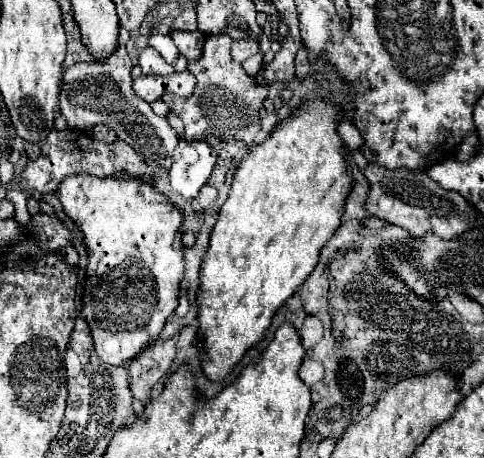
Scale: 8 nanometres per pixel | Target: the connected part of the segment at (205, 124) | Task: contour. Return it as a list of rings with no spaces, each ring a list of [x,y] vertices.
[[[212,34],[206,38],[202,46],[202,54],[198,60],[188,62],[188,72],[196,78],[196,88],[190,98],[178,98],[176,94],[166,92],[162,100],[174,110],[184,122],[184,140],[196,142],[204,140],[206,144],[216,148],[218,162],[212,170],[212,178],[208,184],[212,188],[222,188],[226,180],[226,172],[236,156],[240,156],[260,132],[260,108],[264,108],[264,100],[268,96],[266,86],[254,86],[254,80],[242,70],[238,62],[230,56],[232,38],[226,34]]]

